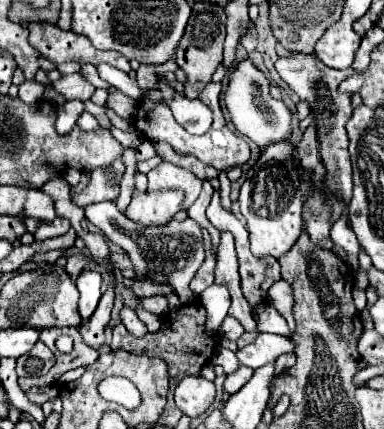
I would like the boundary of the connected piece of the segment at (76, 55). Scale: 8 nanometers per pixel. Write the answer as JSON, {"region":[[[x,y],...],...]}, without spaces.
{"region":[[[29,24],[29,44],[39,52],[39,56],[61,64],[61,62],[79,62],[79,64],[101,64],[107,62],[123,72],[131,72],[129,60],[115,50],[97,50],[93,44],[75,32],[65,32],[53,24]]]}

